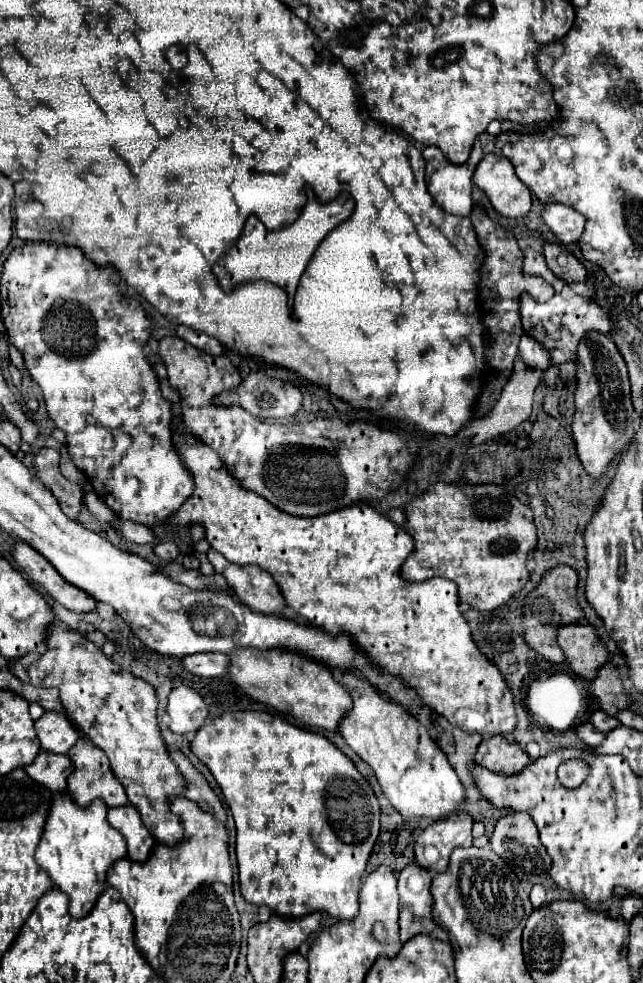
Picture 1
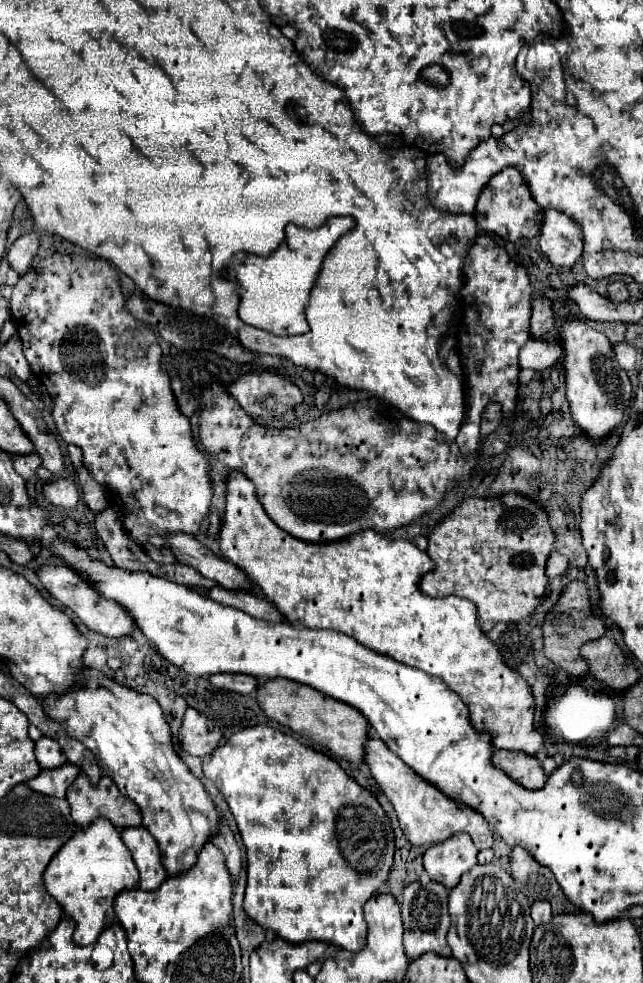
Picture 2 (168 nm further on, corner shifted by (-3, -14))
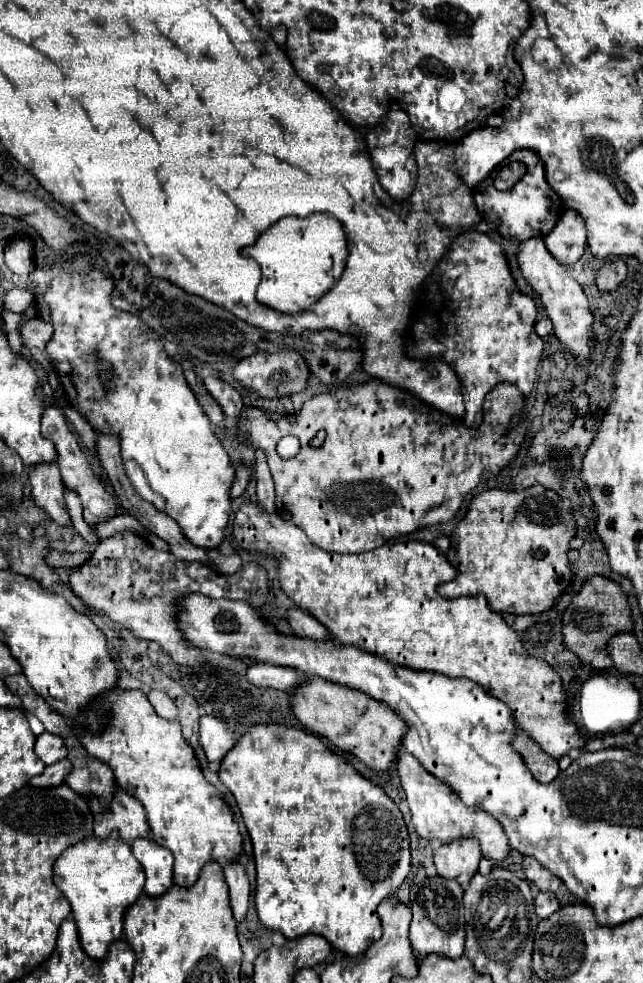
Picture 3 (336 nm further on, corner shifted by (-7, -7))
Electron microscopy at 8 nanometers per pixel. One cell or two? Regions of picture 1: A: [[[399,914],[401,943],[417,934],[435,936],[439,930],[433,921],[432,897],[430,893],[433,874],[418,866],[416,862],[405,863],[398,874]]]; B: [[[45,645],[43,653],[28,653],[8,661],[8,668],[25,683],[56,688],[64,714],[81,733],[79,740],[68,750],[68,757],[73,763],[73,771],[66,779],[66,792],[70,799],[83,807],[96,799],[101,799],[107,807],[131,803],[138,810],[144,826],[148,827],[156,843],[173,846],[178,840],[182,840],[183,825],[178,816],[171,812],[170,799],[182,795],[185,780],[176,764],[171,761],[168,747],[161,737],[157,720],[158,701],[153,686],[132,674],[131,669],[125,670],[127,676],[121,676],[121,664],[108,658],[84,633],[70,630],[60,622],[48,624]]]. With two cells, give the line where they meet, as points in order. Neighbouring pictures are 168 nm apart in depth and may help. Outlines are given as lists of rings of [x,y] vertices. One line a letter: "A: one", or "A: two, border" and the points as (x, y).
A: one
B: two, border (81, 736), (83, 735), (92, 741), (106, 755), (110, 769), (124, 789), (129, 802)

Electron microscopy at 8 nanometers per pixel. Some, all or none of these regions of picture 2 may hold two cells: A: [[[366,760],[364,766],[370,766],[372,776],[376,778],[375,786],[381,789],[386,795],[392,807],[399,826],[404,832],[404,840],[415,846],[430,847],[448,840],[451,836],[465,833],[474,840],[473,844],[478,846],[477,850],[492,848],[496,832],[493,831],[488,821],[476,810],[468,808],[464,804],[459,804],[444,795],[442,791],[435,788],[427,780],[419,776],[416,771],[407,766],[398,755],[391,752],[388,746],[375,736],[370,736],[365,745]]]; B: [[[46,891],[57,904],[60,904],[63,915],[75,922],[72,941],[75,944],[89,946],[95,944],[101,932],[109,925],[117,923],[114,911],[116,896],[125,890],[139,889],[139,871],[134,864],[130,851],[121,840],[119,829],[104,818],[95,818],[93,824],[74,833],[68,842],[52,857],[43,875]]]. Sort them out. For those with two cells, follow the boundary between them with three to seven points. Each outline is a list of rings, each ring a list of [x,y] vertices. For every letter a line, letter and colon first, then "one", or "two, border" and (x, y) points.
A: one
B: one

